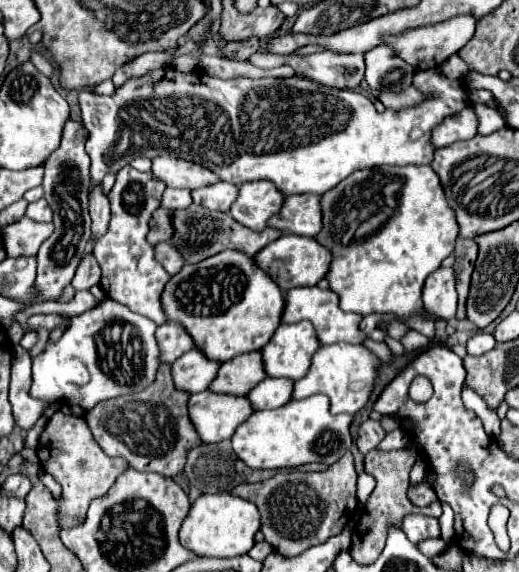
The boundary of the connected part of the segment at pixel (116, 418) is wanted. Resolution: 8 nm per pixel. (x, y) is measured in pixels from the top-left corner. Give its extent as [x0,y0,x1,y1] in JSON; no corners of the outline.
[86,363,202,479]

